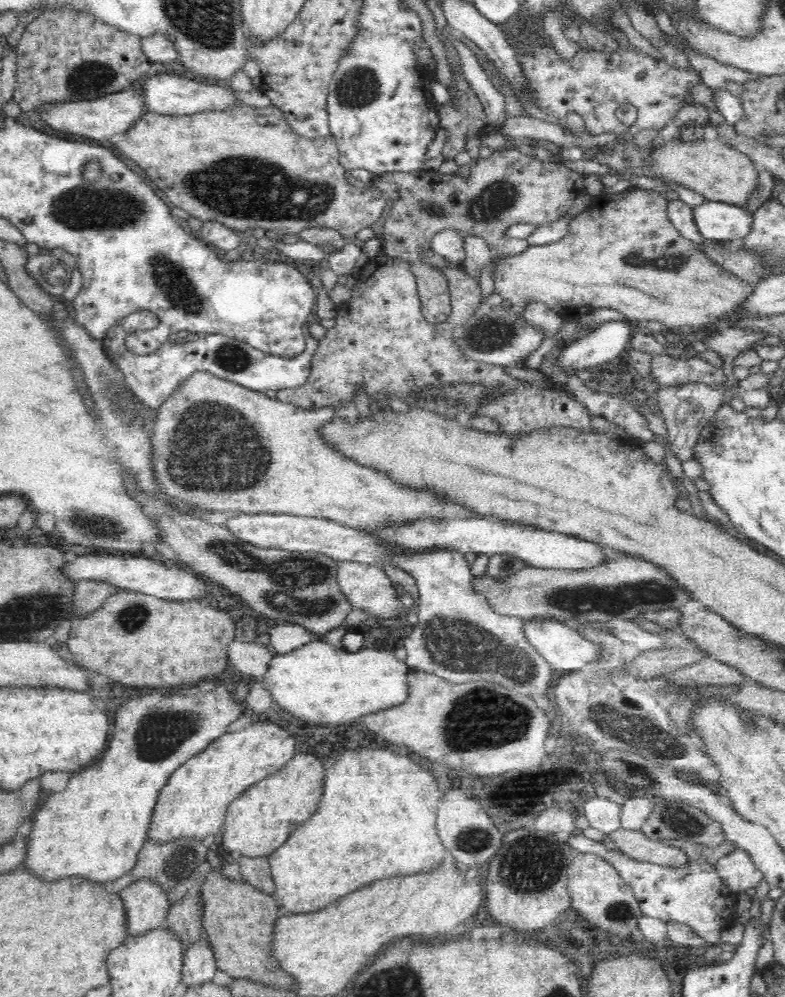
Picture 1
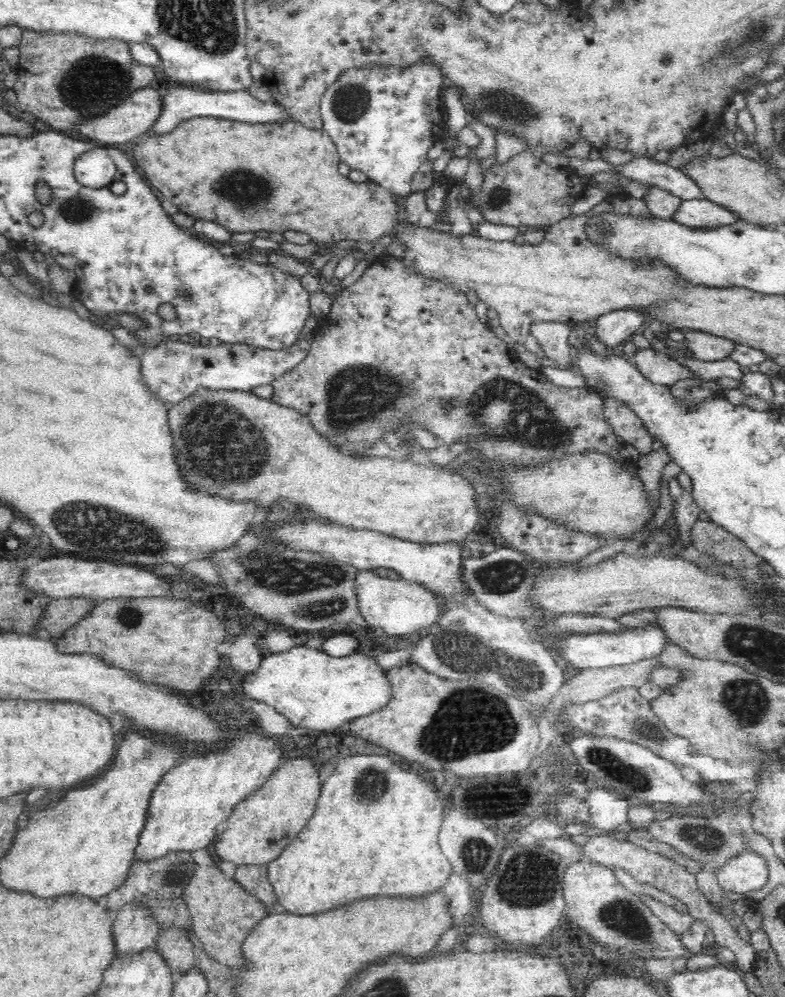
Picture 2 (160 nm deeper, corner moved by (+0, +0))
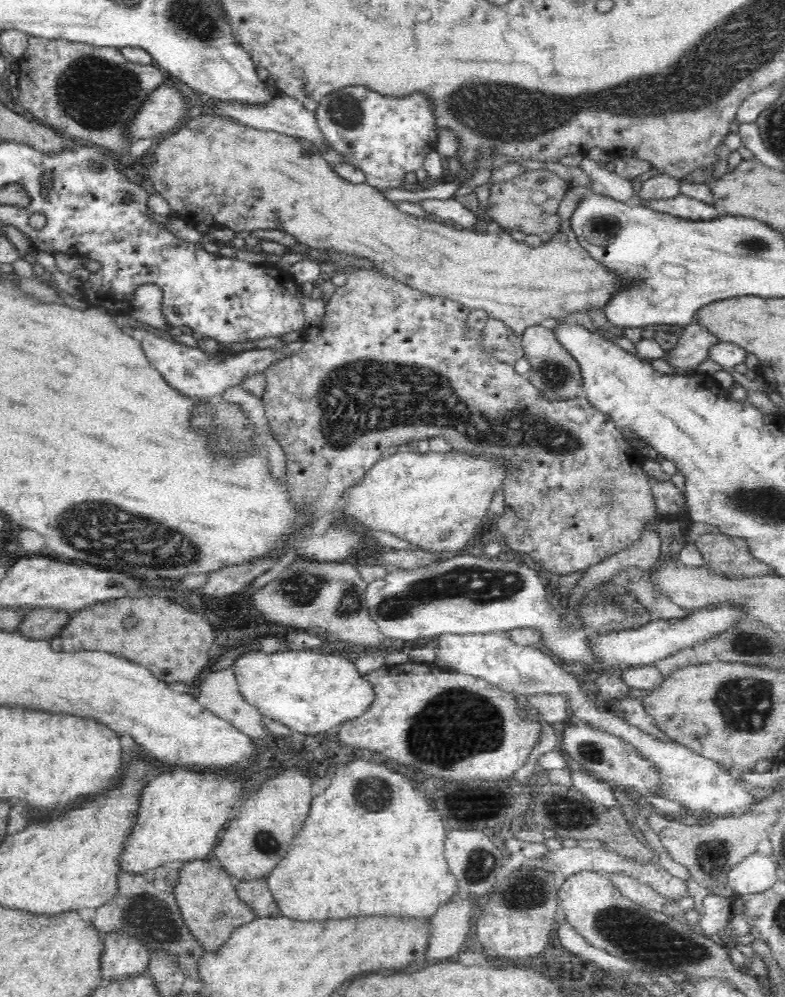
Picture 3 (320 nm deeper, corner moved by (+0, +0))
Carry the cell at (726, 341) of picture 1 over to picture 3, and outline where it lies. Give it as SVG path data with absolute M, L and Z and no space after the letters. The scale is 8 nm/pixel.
M693 320L683 327L683 335L672 349L664 353L663 359L681 374L698 373L700 364L708 359L710 348L718 340L706 326Z

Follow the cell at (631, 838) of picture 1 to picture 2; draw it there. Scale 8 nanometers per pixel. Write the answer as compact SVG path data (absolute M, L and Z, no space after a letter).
M595 836L591 837L586 844L580 846L580 860L563 860L565 870L573 866L578 861L593 861L595 864L604 866L614 872L615 869L622 869L628 875L631 875L638 883L654 886L662 892L668 892L670 896L681 900L689 910L689 916L706 925L714 934L715 942L722 947L729 948L735 954L734 966L739 971L753 972L756 954L752 945L747 944L738 933L734 932L732 926L728 924L722 914L713 910L711 902L706 899L704 894L698 889L695 876L692 875L684 866L677 864L676 861L669 860L668 857L662 857L660 854L649 852L641 846L631 844L626 839L615 839L614 836Z

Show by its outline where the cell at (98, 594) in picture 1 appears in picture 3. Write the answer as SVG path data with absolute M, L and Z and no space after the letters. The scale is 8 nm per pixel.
M34 609L27 611L16 632L28 639L46 639L48 642L55 638L70 620L68 611L52 609Z

